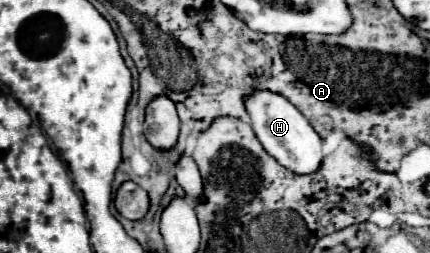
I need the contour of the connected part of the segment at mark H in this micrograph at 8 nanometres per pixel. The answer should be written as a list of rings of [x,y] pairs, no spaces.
[[[253,93],[249,101],[245,101],[251,127],[261,141],[263,149],[275,157],[283,167],[297,175],[309,175],[315,173],[323,161],[323,147],[321,137],[315,133],[315,129],[309,125],[309,121],[301,115],[297,107],[293,107],[283,95],[277,93]]]

